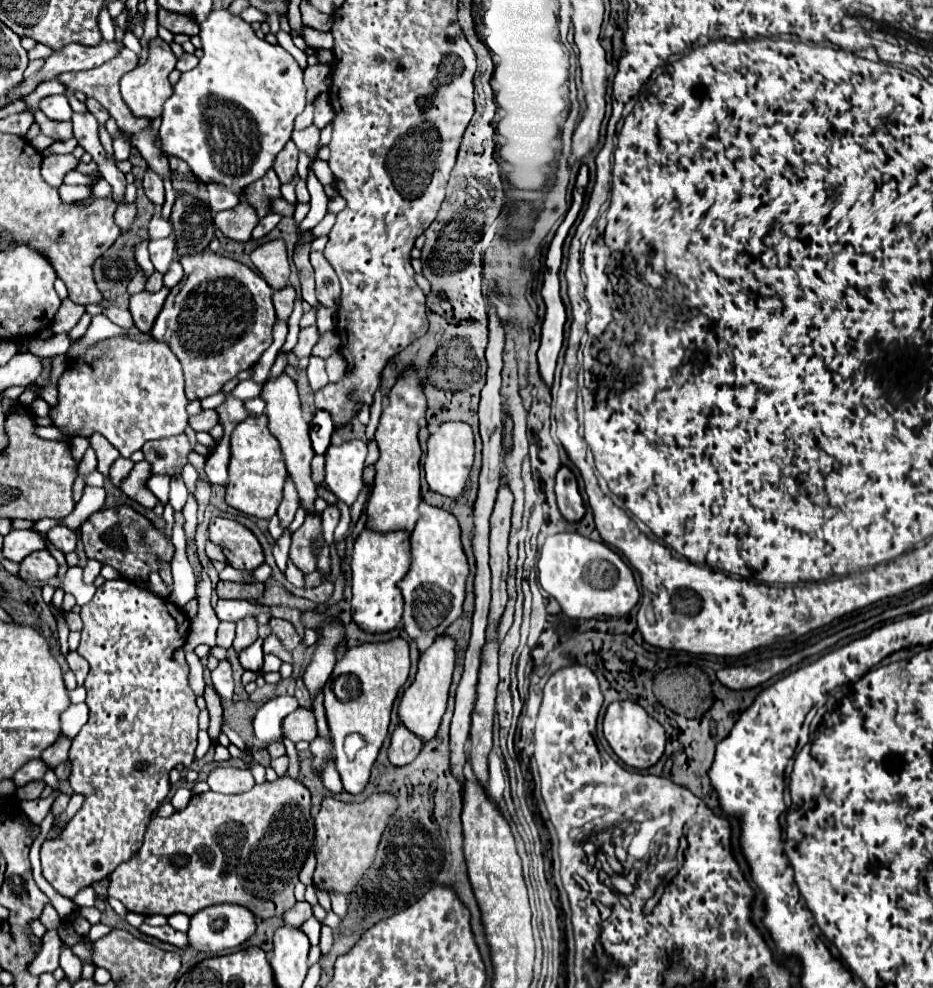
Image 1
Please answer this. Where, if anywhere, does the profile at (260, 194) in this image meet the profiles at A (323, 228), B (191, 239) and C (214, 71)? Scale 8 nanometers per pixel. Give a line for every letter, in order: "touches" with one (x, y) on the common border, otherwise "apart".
A: apart
B: apart
C: touches (258, 178)

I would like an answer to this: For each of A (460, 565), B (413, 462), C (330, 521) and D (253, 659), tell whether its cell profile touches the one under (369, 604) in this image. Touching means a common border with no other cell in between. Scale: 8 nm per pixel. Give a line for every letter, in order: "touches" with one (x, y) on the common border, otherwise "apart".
A: touches (403, 578)
B: touches (387, 531)
C: apart
D: apart

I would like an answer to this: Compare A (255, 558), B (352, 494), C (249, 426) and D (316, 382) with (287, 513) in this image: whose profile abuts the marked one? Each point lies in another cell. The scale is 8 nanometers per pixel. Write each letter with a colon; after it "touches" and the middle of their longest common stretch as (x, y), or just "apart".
A: apart
B: apart
C: touches (282, 495)
D: apart

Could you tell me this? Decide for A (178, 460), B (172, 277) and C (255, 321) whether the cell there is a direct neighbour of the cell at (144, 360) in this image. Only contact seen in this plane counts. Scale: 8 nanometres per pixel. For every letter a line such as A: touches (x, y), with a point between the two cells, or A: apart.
A: touches (163, 438)
B: apart
C: touches (179, 362)

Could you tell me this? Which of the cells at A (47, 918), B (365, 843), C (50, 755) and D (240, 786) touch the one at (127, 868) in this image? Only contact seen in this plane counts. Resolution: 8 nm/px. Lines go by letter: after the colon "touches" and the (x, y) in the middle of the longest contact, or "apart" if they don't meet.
A: apart
B: touches (314, 833)
C: apart
D: touches (232, 793)

